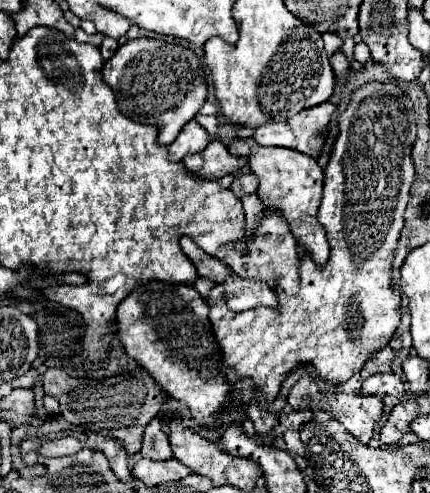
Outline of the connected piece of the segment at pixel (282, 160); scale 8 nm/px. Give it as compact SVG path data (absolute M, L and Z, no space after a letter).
M235 138L229 144L229 152L235 156L249 158L251 172L259 176L257 196L263 200L263 204L275 204L285 214L293 236L311 254L315 264L323 266L329 258L329 240L325 228L317 222L317 208L321 204L321 190L323 190L323 170L317 164L317 160L289 148L261 146L255 142L255 138L243 138L243 140Z

